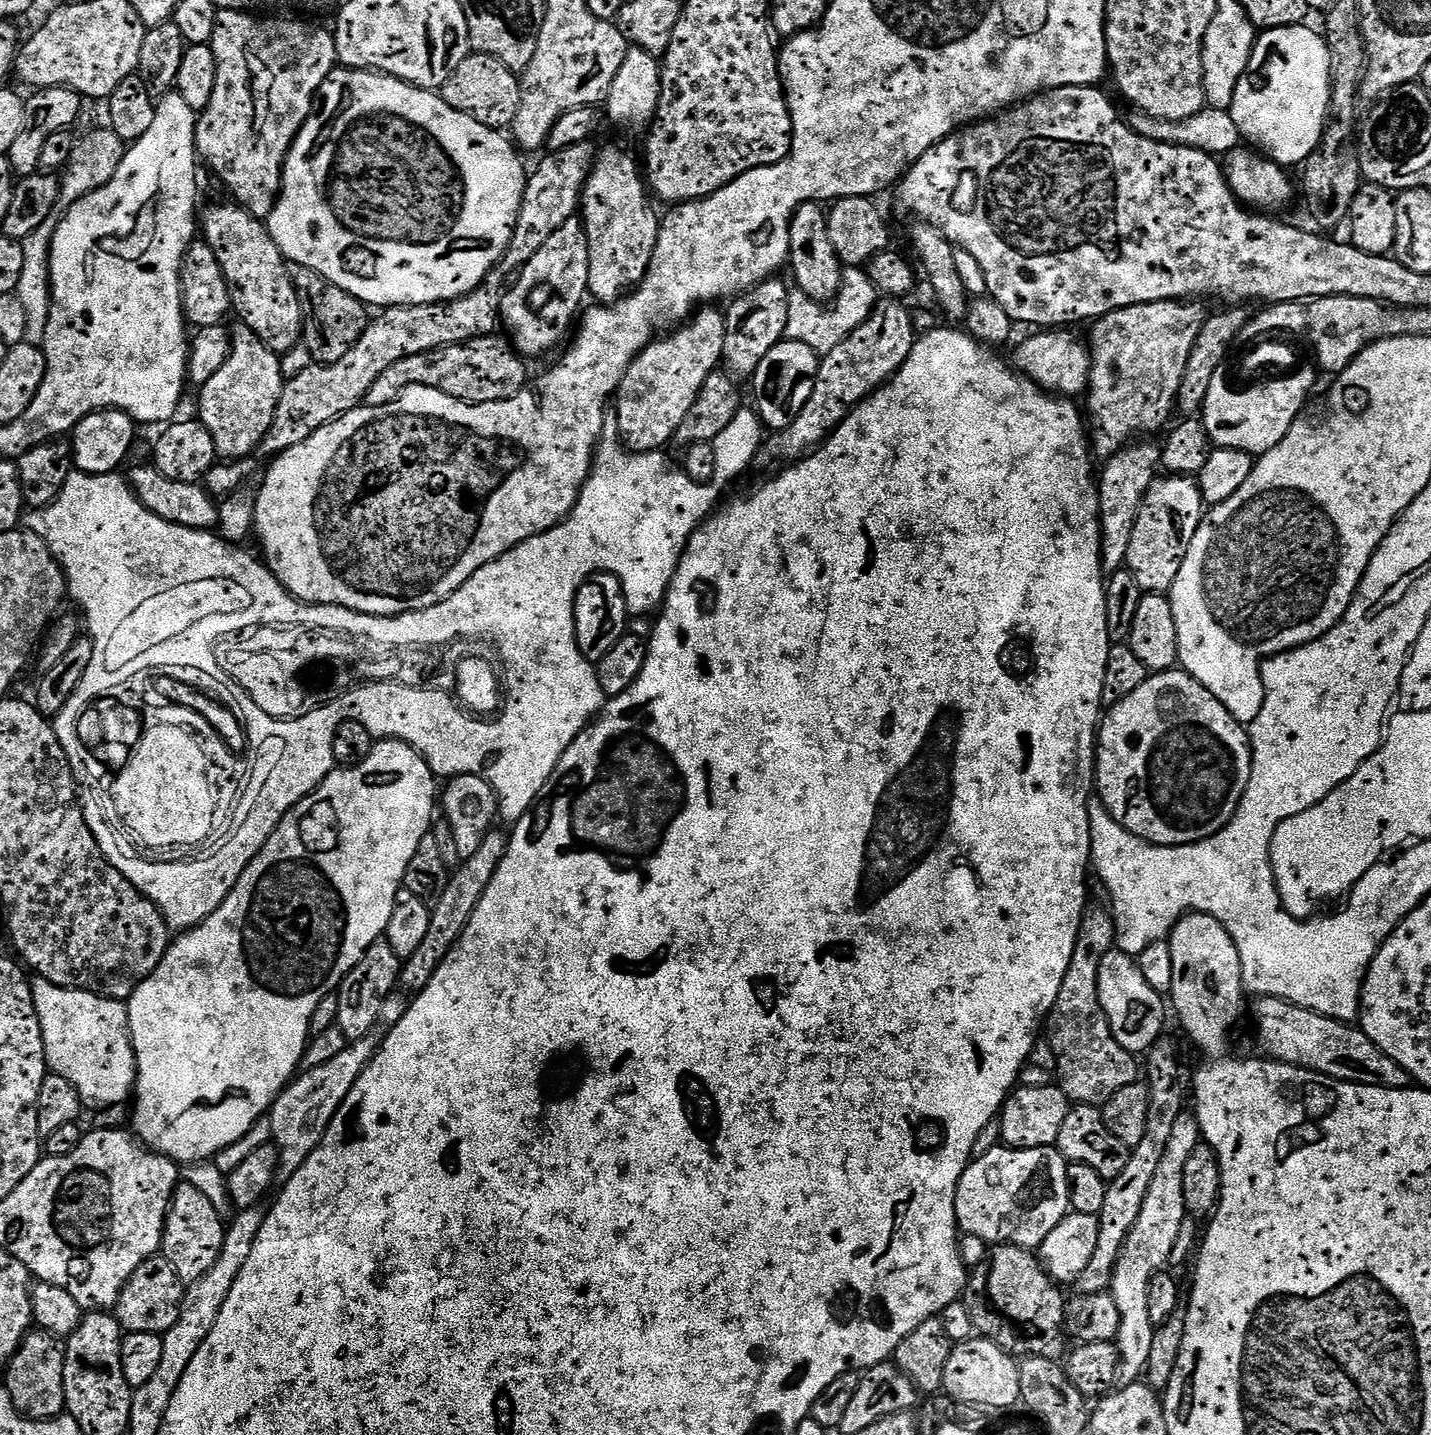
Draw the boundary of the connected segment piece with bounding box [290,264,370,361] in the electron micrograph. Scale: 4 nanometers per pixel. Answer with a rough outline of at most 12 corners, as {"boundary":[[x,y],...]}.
{"boundary":[[314,270],[290,271],[306,302],[303,343],[334,361],[369,309]]}

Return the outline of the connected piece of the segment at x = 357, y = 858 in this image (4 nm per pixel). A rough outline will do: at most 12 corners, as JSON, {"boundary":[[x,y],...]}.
{"boundary":[[376,740],[126,1001],[180,1166],[292,1083],[438,812]]}

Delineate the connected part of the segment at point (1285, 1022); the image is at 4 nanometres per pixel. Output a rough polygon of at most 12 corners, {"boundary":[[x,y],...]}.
{"boundary":[[1278,996],[1256,1004],[1265,1057],[1319,1076],[1410,1088],[1352,1022]]}

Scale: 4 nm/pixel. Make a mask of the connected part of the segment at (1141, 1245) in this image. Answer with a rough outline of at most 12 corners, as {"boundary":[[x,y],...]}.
{"boundary":[[1182,1111],[1158,1162],[1110,1294],[1119,1375],[1143,1377],[1155,1327],[1152,1276],[1188,1220],[1182,1174],[1200,1124]]}

